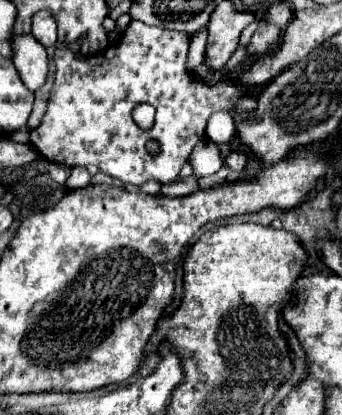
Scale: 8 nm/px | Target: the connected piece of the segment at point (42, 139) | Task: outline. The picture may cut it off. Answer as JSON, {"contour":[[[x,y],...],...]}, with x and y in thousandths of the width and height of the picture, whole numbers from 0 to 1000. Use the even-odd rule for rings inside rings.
{"contour":[[[386,48],[363,72],[357,92],[327,106],[310,125],[281,135],[234,135],[193,111],[175,111],[158,130],[164,145],[164,198],[146,227],[140,265],[111,308],[88,313],[88,347],[135,376],[135,386],[181,400],[287,400],[304,419],[322,419],[363,443],[415,448],[433,434],[462,434],[474,443],[503,439],[526,424],[538,395],[550,395],[561,357],[596,333],[602,294],[614,275],[632,265],[673,270],[690,246],[719,227],[708,207],[684,207],[678,198],[637,198],[632,207],[602,207],[561,188],[544,169],[556,92],[532,77],[433,63],[404,48]],[[409,251],[444,251],[456,260],[450,304],[433,308],[415,328],[409,304],[386,289],[386,265]],[[433,337],[456,337],[468,347],[462,371],[439,371],[427,357]]]}

